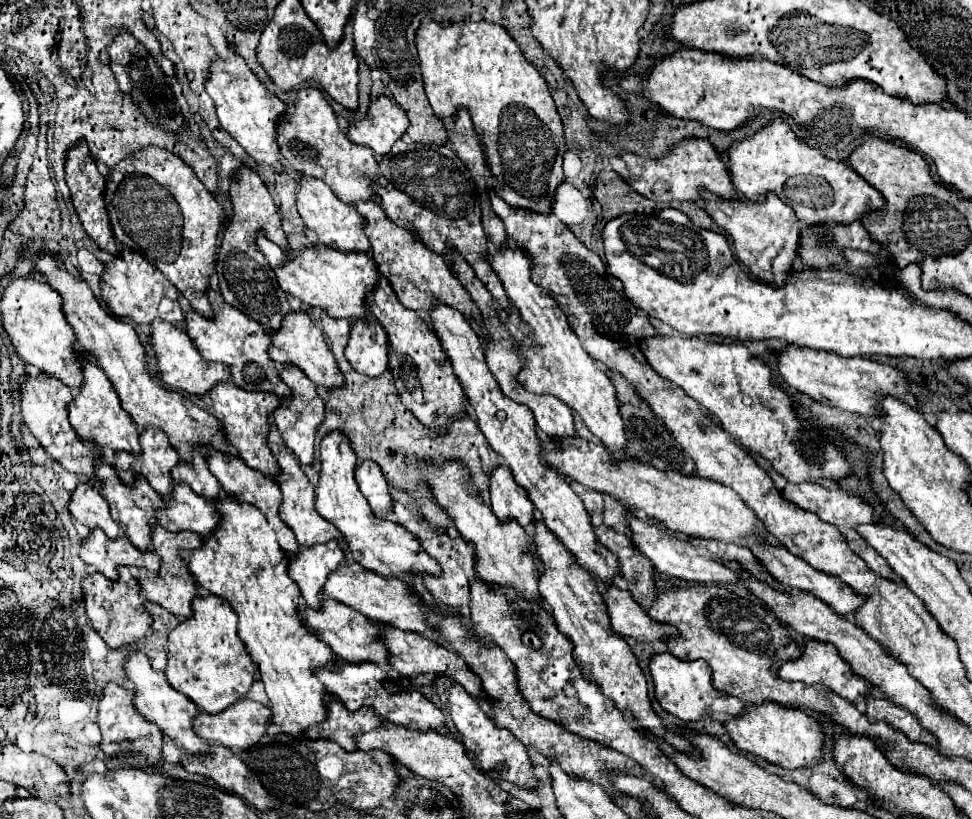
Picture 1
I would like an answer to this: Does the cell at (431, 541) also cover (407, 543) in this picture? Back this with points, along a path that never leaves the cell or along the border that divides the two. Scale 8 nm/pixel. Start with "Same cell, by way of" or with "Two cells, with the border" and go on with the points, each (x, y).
Two cells, with the border (392, 518), (409, 530), (409, 532), (412, 532), (421, 543), (421, 546), (427, 551), (427, 554), (435, 558), (442, 568), (440, 576), (420, 575)

